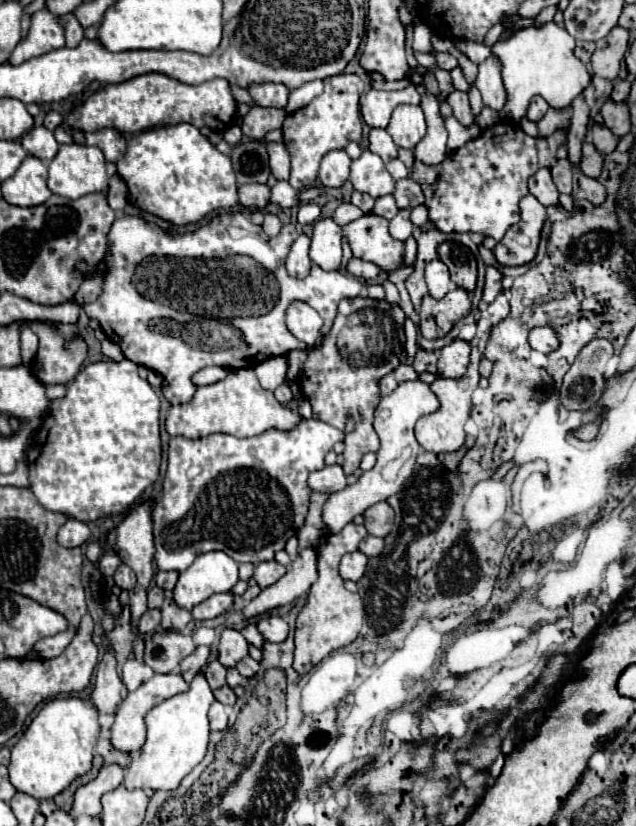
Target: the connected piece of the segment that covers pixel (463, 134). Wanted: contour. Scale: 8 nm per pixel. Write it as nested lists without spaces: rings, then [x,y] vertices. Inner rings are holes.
[[[447,118],[445,126],[447,126],[447,132],[449,132],[449,142],[447,142],[449,152],[461,148],[461,144],[473,140],[473,136],[479,136],[479,124],[477,124],[477,120],[471,126],[461,126],[455,118]]]

